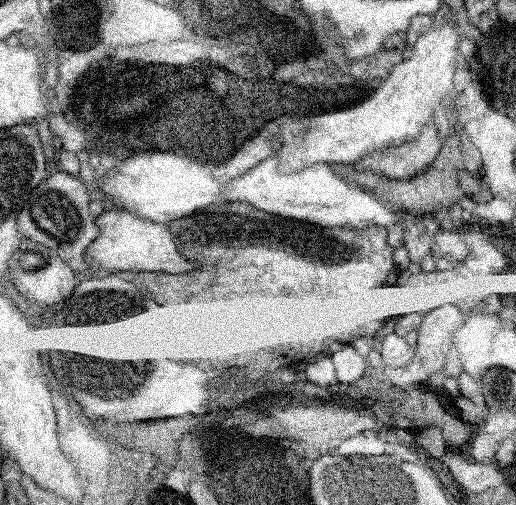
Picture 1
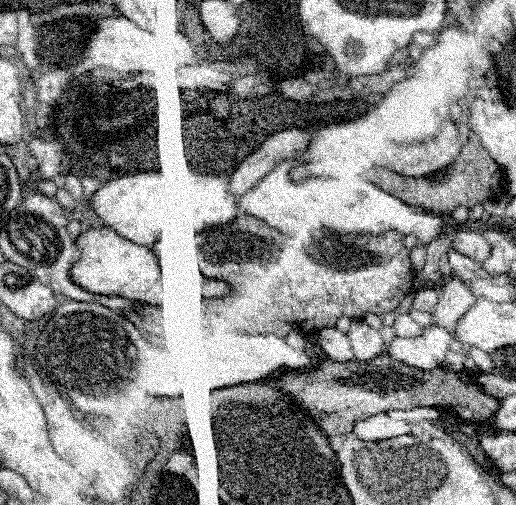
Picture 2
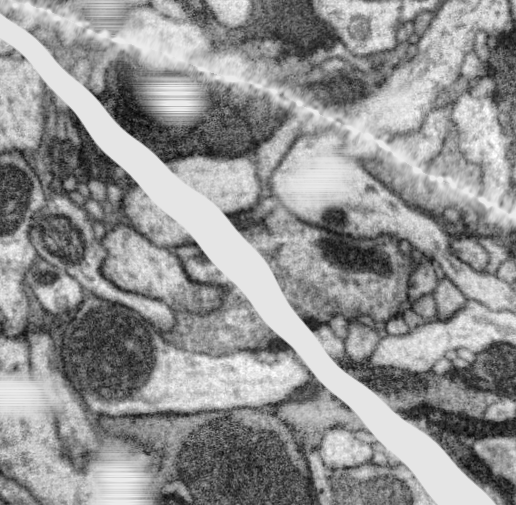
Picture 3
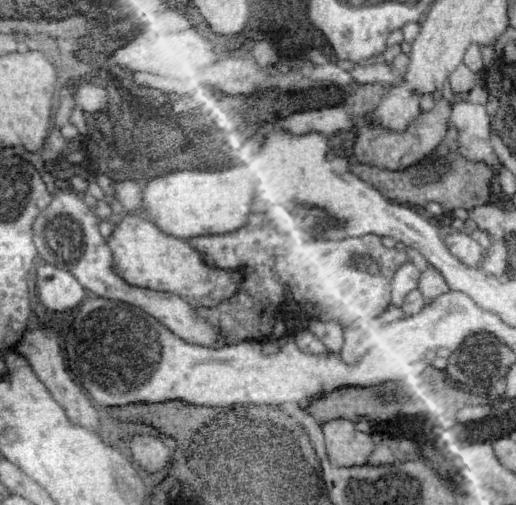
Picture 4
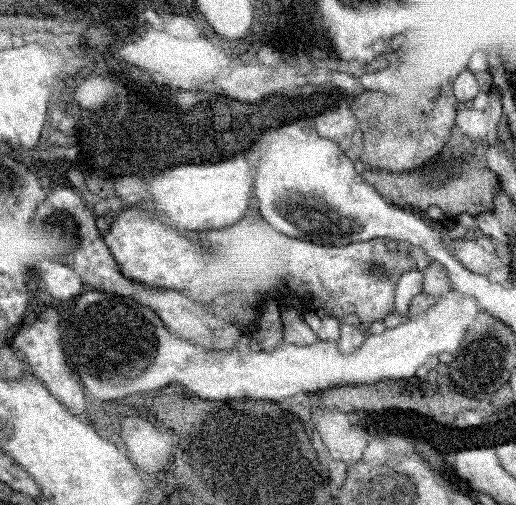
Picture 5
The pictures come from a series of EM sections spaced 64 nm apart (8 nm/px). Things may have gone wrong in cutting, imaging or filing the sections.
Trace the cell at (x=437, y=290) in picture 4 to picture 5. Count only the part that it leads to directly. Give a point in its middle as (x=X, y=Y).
(x=437, y=280)

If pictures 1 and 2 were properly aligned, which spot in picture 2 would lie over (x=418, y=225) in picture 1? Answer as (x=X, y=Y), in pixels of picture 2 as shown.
(x=437, y=227)

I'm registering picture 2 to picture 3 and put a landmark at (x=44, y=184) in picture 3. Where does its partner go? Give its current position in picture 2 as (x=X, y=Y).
(x=20, y=182)

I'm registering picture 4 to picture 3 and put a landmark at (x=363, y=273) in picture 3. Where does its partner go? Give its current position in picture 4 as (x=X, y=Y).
(x=342, y=274)

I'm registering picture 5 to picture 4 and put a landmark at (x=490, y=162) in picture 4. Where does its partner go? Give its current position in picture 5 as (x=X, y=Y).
(x=494, y=168)

